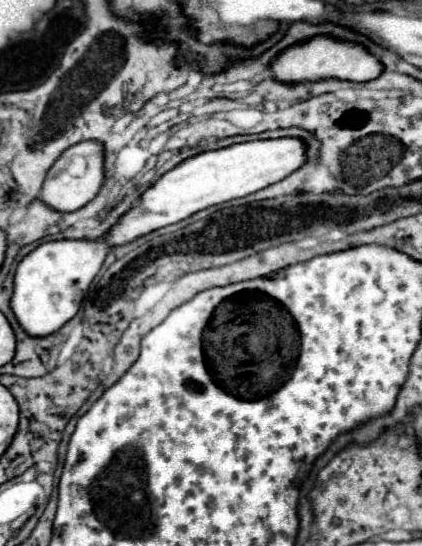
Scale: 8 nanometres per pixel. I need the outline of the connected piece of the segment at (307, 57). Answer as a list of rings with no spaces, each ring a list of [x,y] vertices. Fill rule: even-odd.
[[[315,35],[307,41],[299,41],[285,47],[277,57],[271,59],[269,67],[273,71],[273,79],[285,85],[315,83],[315,81],[325,81],[325,79],[365,83],[365,81],[377,79],[385,71],[385,65],[373,53],[369,53],[361,43],[339,41],[329,35]]]

